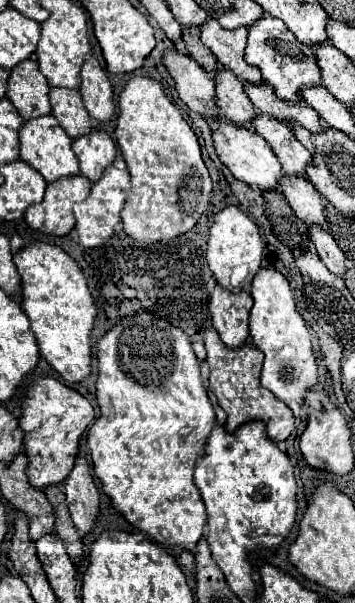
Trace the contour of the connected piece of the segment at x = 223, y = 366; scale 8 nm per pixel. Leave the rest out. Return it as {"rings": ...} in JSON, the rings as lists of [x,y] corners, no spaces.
{"rings":[[[215,330],[205,332],[205,348],[207,348],[207,364],[209,364],[209,388],[217,396],[221,408],[227,412],[227,426],[225,430],[237,430],[237,426],[243,426],[253,420],[261,420],[267,426],[267,438],[271,442],[279,444],[287,440],[295,428],[295,416],[285,406],[279,402],[271,390],[263,388],[259,382],[261,376],[261,366],[263,366],[263,354],[257,352],[255,346],[245,344],[241,348],[225,348],[221,342],[219,334]]]}

